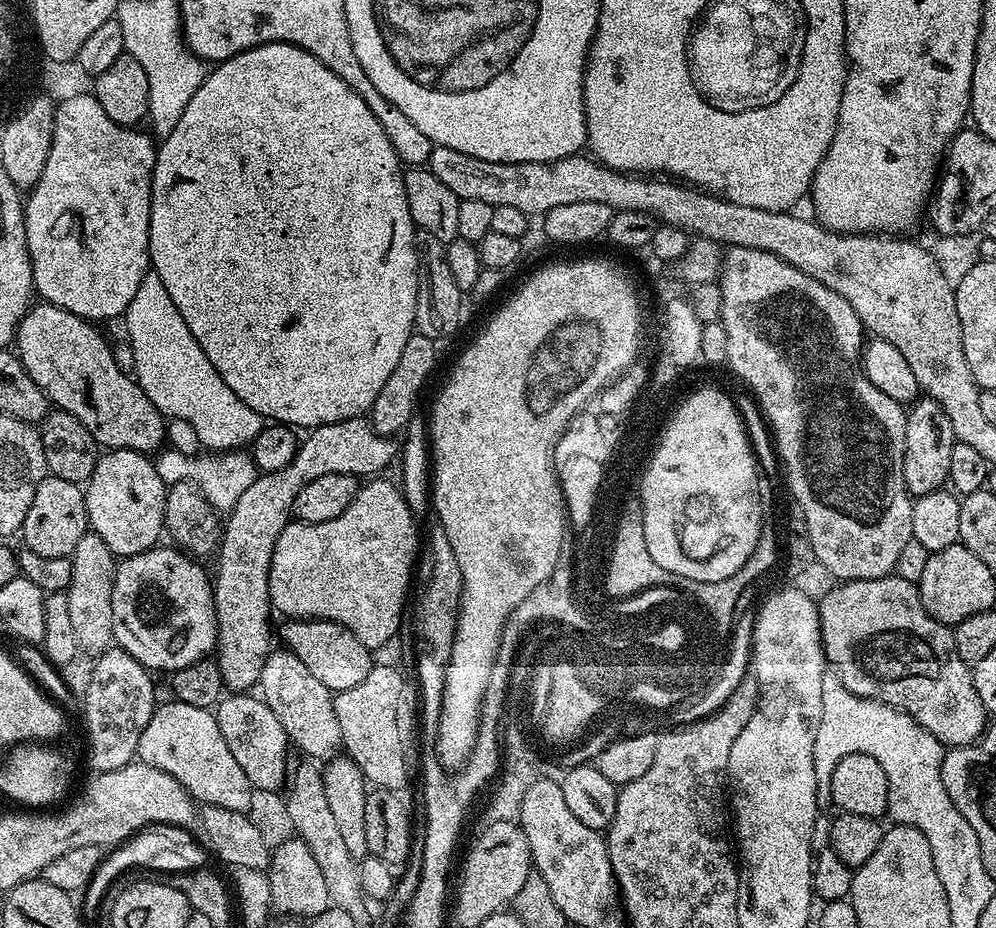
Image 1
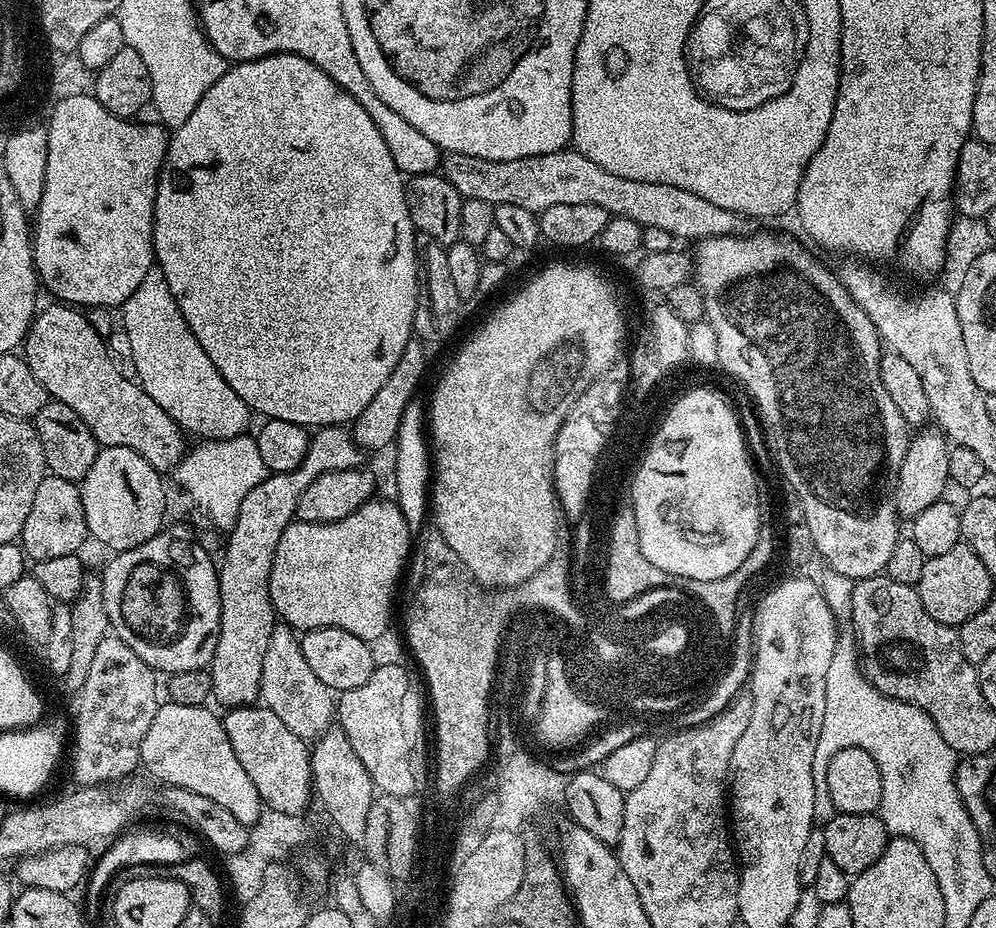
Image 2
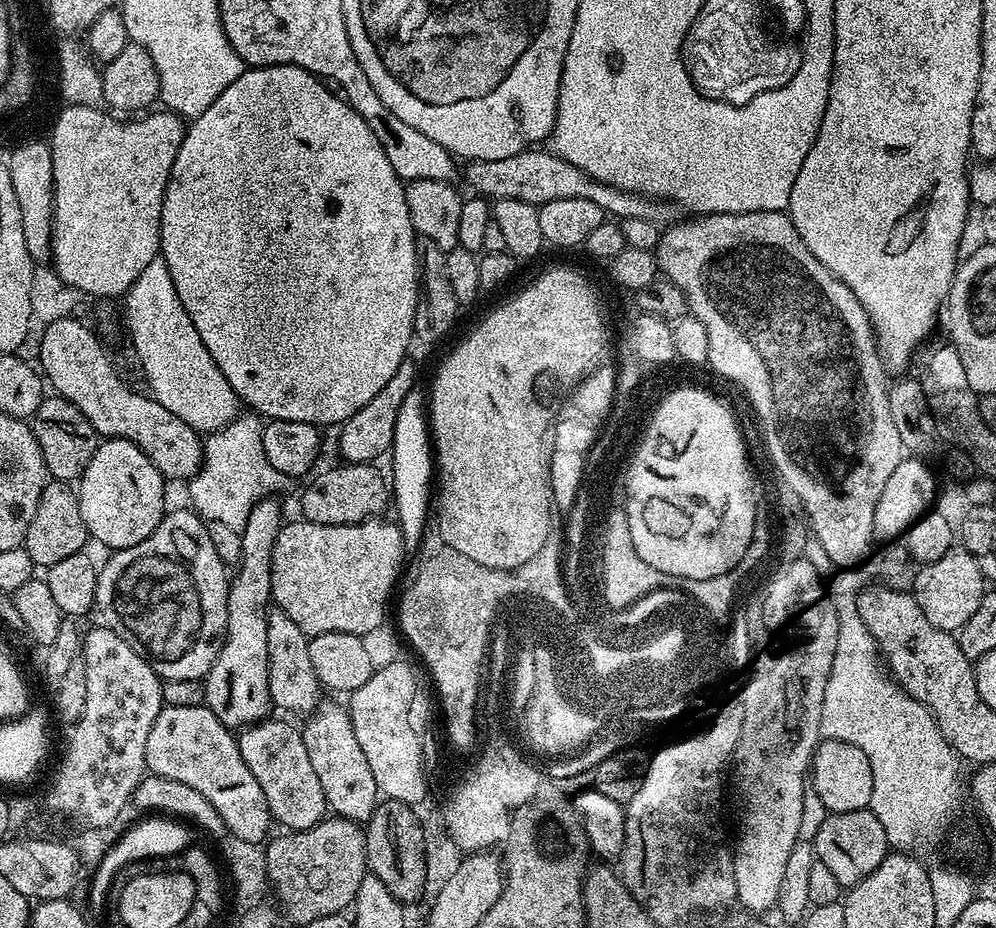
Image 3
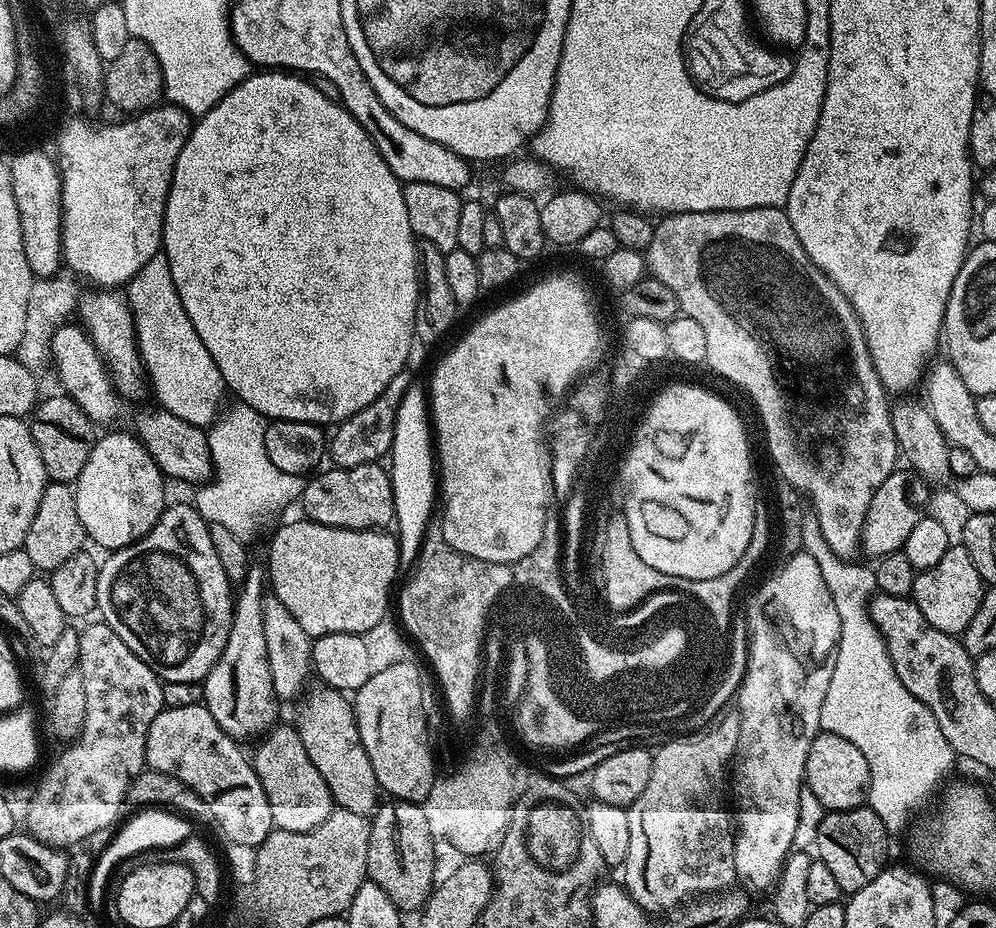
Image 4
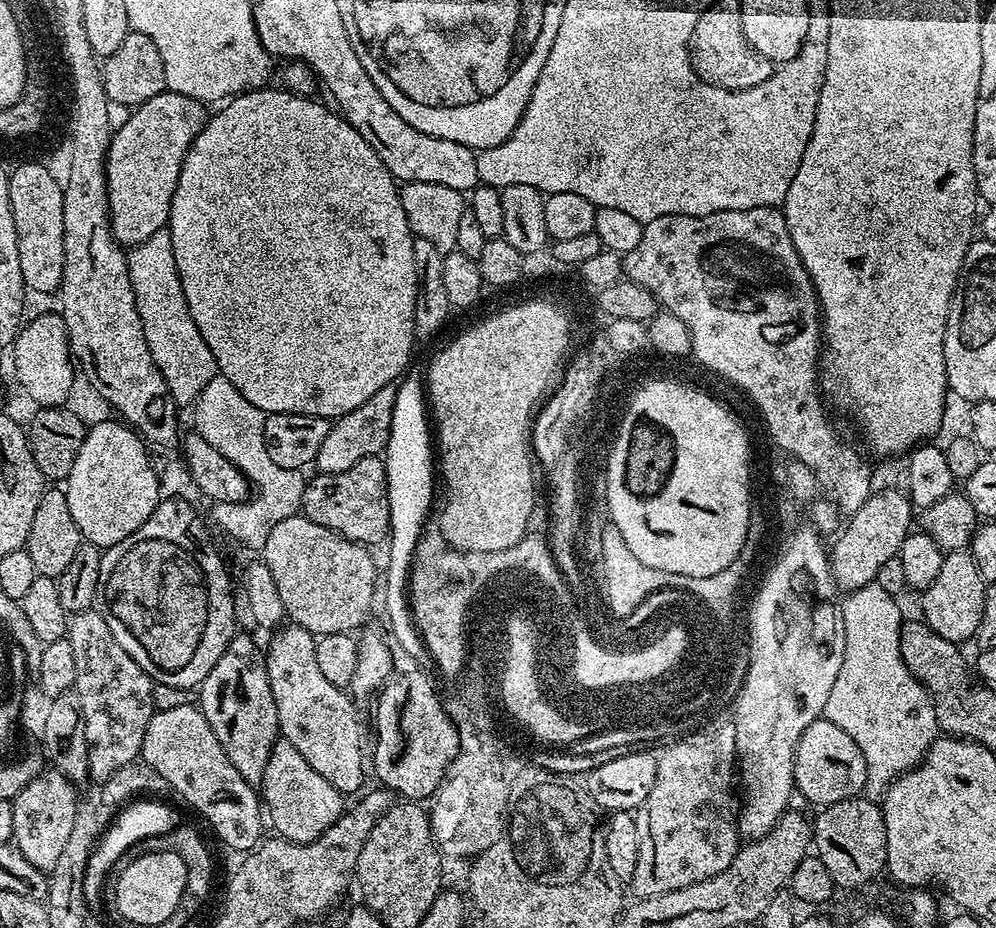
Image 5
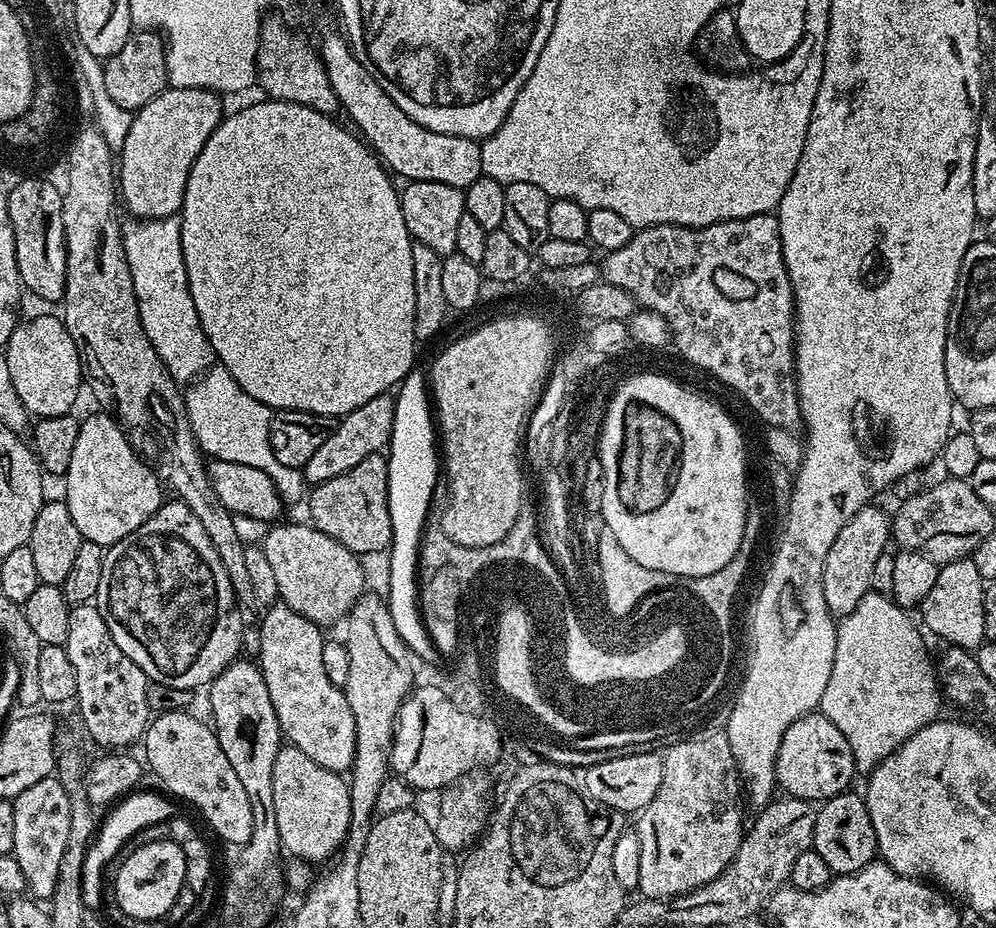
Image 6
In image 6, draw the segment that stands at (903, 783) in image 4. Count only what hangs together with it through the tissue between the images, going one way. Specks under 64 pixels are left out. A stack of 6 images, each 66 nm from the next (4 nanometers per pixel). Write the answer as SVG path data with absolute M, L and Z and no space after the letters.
M869 590L862 602L858 602L858 606L839 621L836 630L834 666L818 711L842 730L846 742L850 742L852 747L857 769L864 774L872 773L891 752L902 746L902 742L941 715L942 689L938 683L938 672L933 658L928 657L928 648L920 637L917 621L908 616L911 615L891 595Z

